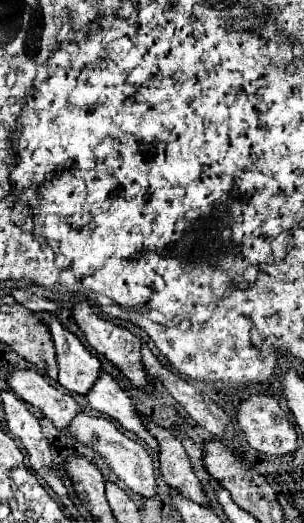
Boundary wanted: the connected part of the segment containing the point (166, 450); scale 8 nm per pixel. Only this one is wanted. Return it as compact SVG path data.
M142 416L142 422L146 424L146 430L156 438L158 442L158 458L160 458L160 474L166 480L166 484L190 500L198 504L208 504L208 498L202 492L200 480L194 476L190 460L182 448L182 444L164 428L156 426L148 416Z

